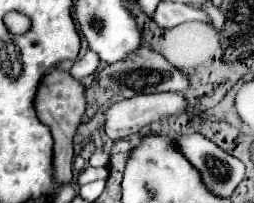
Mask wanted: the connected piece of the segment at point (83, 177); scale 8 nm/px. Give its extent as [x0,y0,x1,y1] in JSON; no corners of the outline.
[78,166,108,186]

